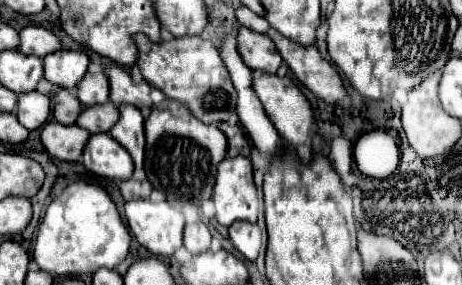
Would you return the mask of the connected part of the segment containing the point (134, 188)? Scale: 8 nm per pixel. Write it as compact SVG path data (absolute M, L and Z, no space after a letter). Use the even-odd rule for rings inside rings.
M124 180L120 184L120 192L124 196L124 200L136 200L136 198L146 198L152 192L152 186L148 180L140 182L140 180Z

